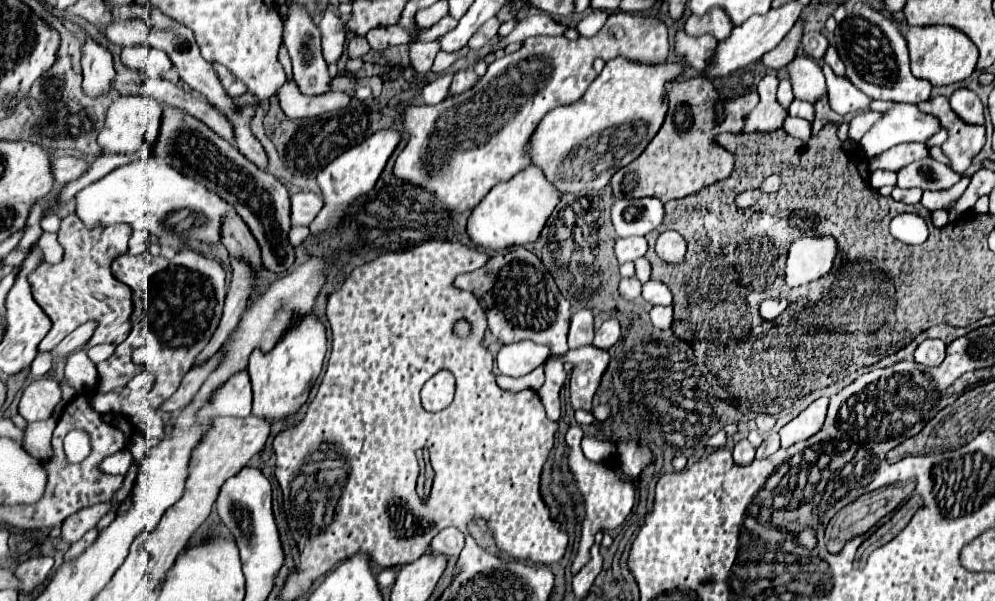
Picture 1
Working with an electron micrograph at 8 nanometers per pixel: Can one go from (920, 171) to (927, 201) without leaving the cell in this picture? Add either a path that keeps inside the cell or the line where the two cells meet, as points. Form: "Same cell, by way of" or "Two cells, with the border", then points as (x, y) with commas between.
Two cells, with the border (924, 191), (940, 191), (940, 189), (949, 189), (950, 187), (953, 187), (957, 182), (959, 182), (959, 180), (961, 180), (962, 175)

